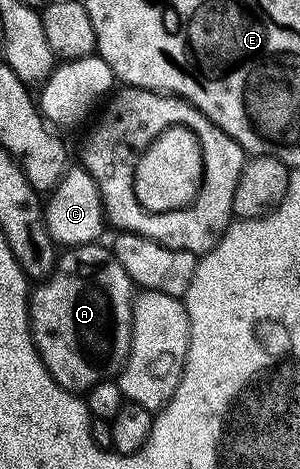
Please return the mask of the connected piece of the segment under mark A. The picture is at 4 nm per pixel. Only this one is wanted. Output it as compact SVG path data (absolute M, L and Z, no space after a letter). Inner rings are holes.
M94 243L92 245L78 245L70 248L68 251L62 252L57 259L57 266L53 268L50 277L40 282L29 294L29 329L33 333L33 342L39 351L39 355L43 359L43 363L47 367L49 374L61 384L64 389L78 395L85 395L90 389L96 387L101 381L112 381L120 374L125 367L125 360L129 357L129 348L131 347L131 339L133 338L133 303L135 300L135 286L133 280L127 275L127 271L123 271L123 267L119 267L119 263L113 257L112 252L108 248L104 249L104 244Z

